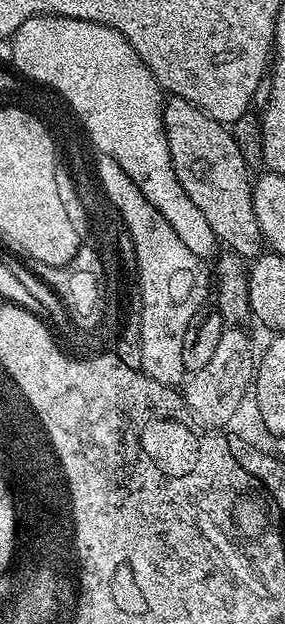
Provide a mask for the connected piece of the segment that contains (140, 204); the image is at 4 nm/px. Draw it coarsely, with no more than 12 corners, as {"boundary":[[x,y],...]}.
{"boundary":[[120,162],[97,180],[125,212],[142,282],[141,371],[181,385],[184,334],[207,307],[207,261]]}

